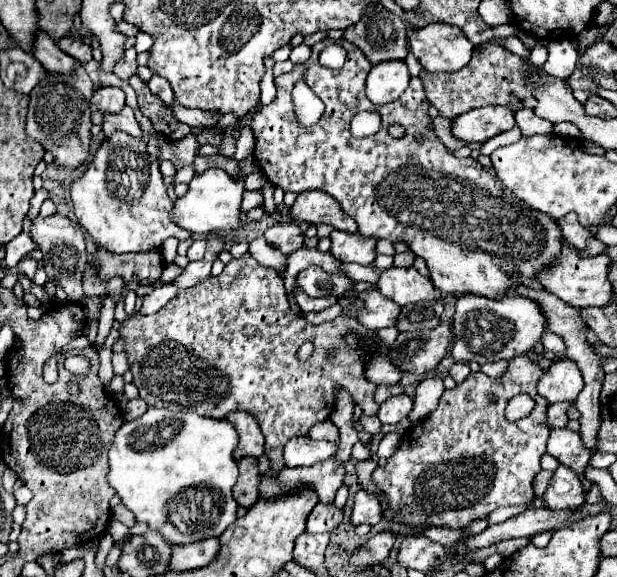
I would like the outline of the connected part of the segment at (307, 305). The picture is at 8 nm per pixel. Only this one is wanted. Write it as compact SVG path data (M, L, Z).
M299 286L295 287L295 300L303 311L320 311L334 305L337 298L334 296L311 298L307 296Z

